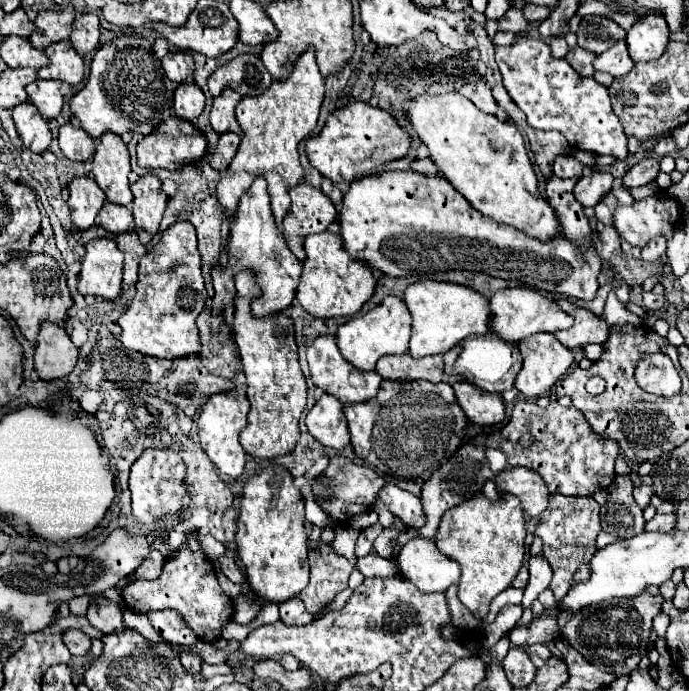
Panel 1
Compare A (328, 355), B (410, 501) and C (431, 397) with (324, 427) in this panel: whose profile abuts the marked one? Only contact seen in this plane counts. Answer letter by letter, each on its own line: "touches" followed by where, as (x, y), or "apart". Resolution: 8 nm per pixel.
A: touches (335, 398)
B: apart
C: touches (346, 426)

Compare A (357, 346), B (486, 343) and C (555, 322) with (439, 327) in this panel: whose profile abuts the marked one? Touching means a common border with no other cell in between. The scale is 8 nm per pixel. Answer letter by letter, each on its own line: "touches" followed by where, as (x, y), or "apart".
A: touches (410, 322)
B: touches (464, 338)
C: touches (490, 316)

